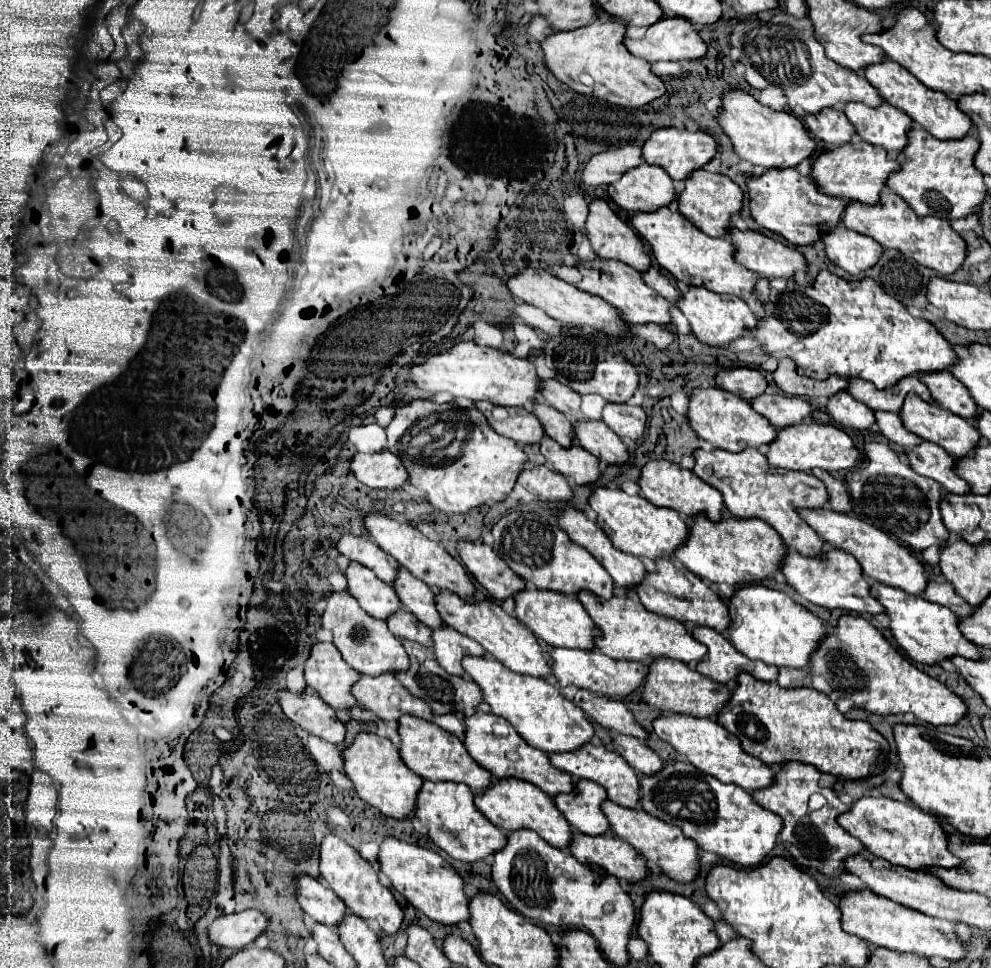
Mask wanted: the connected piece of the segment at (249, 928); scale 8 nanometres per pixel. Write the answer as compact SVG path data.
M247 909L217 917L209 927L209 939L215 945L231 947L235 951L251 945L269 925L269 917L259 909Z

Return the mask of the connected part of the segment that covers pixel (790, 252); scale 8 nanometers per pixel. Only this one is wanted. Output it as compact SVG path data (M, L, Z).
M733 229L731 241L737 247L735 259L765 279L791 279L797 271L807 271L807 259L801 251L771 239L759 231Z

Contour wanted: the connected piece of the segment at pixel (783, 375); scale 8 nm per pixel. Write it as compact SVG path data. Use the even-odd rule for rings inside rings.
M781 359L775 373L771 373L777 387L793 397L833 397L837 391L847 391L849 381L843 377L829 377L825 381L797 375L797 363Z

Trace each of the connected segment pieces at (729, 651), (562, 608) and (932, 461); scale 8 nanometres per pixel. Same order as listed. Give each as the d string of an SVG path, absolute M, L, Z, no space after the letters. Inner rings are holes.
M695 627L693 637L699 639L709 649L707 658L699 662L696 670L717 683L737 683L737 675L749 673L759 681L773 683L777 677L777 667L765 665L761 661L751 661L717 631L709 627Z
M525 589L515 595L517 603L517 617L519 621L529 627L541 641L545 641L551 647L565 647L565 649L583 649L593 651L595 639L601 637L601 631L595 627L589 613L583 609L583 605L577 601L577 597L569 597L563 593L553 591L537 591L537 589Z
M923 441L907 457L909 457L911 467L919 475L935 479L945 491L949 491L953 495L969 495L971 493L969 483L965 483L965 479L957 477L953 471L955 457L951 457L945 449L937 447L935 443Z

